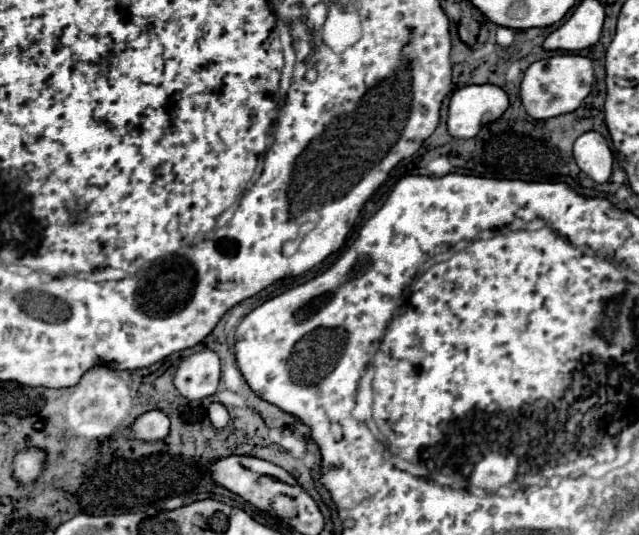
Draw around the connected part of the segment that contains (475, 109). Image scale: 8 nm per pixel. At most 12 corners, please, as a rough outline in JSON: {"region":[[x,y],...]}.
{"region":[[495,84],[459,88],[447,128],[473,138],[509,108]]}

